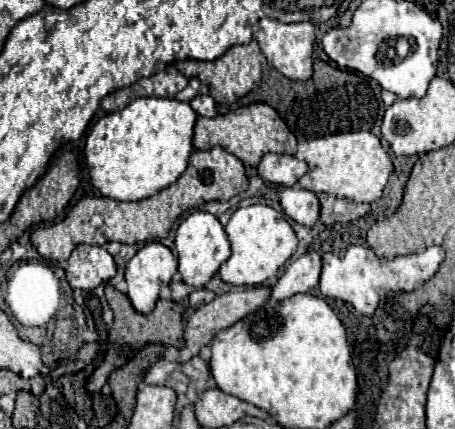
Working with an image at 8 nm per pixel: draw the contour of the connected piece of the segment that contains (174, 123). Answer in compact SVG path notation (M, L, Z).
M137 98L119 112L103 116L87 136L85 160L91 184L107 198L113 200L143 200L173 184L187 168L189 154L193 152L193 126L197 114L187 102L171 98Z

